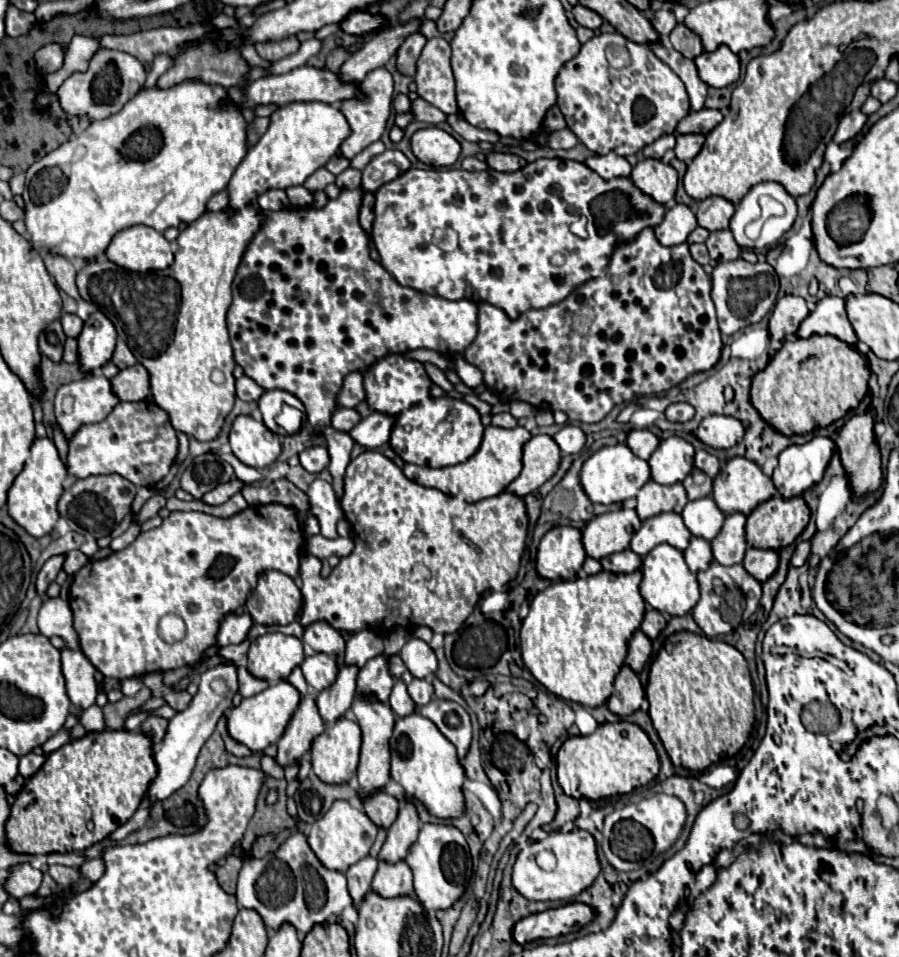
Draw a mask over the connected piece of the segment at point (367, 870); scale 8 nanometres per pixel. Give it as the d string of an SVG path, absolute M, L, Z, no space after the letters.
M366 855L364 859L360 859L358 863L350 865L346 871L348 877L348 891L354 899L354 907L360 905L360 901L364 899L364 895L370 891L370 883L372 883L372 875L376 873L378 861L370 855Z

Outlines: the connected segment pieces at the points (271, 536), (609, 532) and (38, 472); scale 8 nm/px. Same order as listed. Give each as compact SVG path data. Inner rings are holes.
M258 505L240 511L240 515L234 515L232 519L216 519L196 511L174 511L162 521L160 527L140 533L126 549L116 551L100 561L88 561L74 575L74 583L70 587L70 607L74 613L74 629L80 637L80 649L102 675L118 679L192 665L214 643L220 619L224 619L228 611L236 611L244 605L248 593L256 587L260 571L278 569L290 577L298 577L298 553L302 547L302 525L294 507ZM188 595L196 595L196 613L188 611ZM152 605L156 605L160 611L152 611ZM168 613L180 615L186 623L188 633L178 643L166 643L158 635L158 621Z
M618 509L604 515L596 515L582 529L582 543L586 555L602 559L630 547L632 535L640 529L640 519L634 509Z
M36 437L30 447L30 457L24 463L22 473L14 479L14 485L8 491L8 513L10 517L22 525L30 535L42 537L50 533L58 521L56 503L62 495L62 483L68 477L66 467L58 455L58 449L52 439Z

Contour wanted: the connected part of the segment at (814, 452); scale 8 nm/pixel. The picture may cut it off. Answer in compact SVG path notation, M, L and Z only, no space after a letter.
M814 437L814 439L810 439L804 445L790 445L790 447L786 447L778 455L780 463L778 463L778 467L774 469L774 475L772 475L772 481L774 481L776 489L778 489L778 493L782 497L790 499L790 497L802 495L806 489L816 485L822 479L824 469L828 465L832 453L834 453L834 443L828 437Z

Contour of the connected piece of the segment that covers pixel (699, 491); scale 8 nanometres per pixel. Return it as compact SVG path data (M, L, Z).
M696 467L688 473L688 477L682 481L682 485L684 485L690 501L700 499L700 497L708 497L712 493L712 479Z

